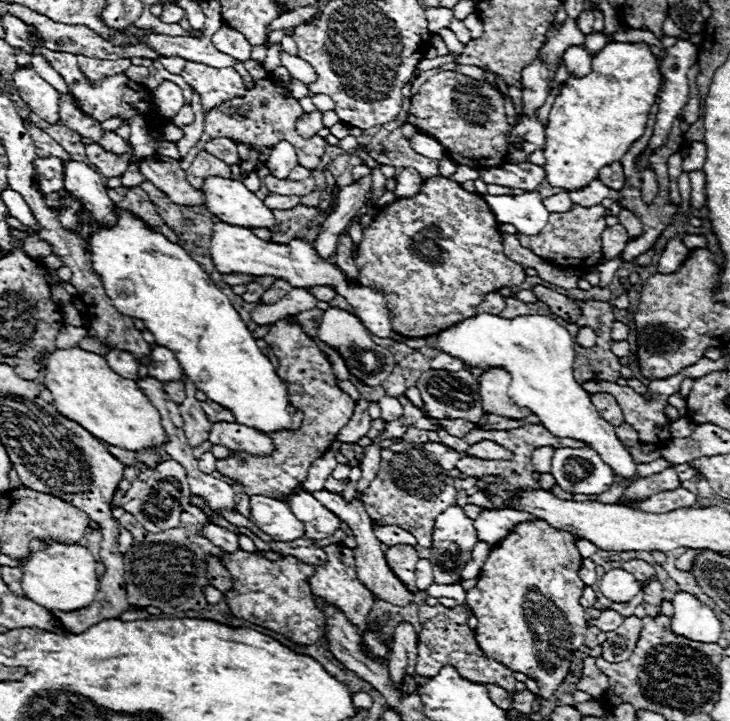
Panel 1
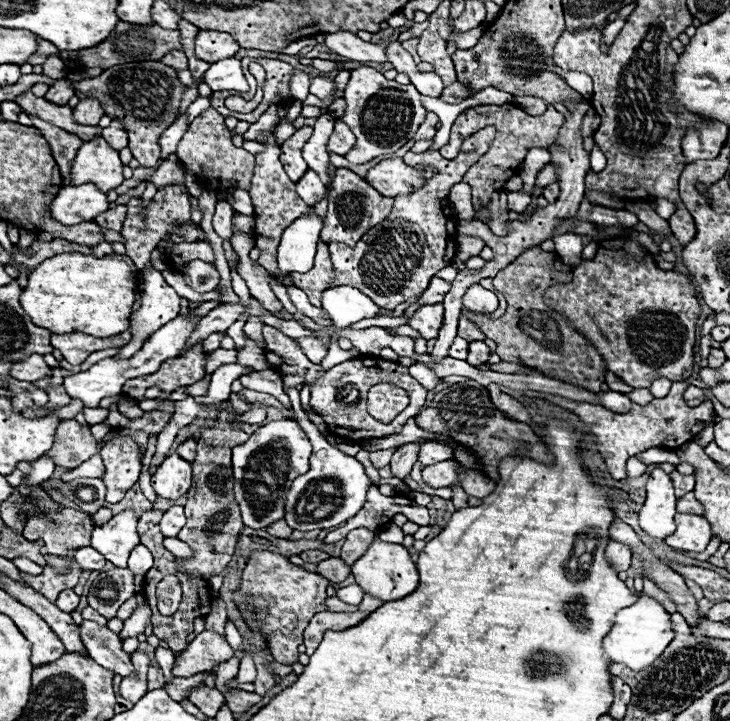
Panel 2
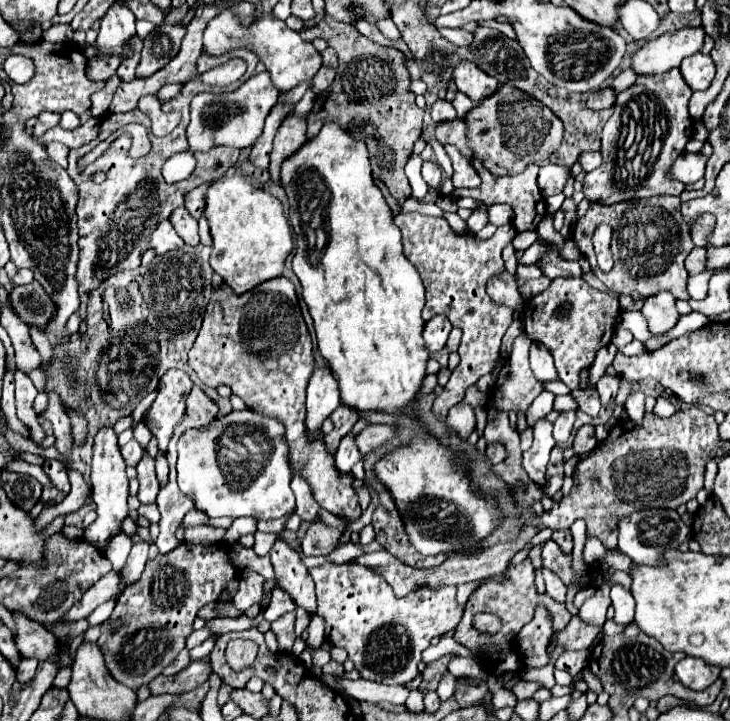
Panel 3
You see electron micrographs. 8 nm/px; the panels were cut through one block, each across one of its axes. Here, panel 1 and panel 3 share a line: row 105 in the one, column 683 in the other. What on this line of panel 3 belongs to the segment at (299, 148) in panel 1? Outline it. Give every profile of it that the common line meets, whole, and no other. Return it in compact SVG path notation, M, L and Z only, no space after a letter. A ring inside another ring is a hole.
M652 196L646 200L624 200L622 204L590 204L586 216L576 220L576 224L572 228L572 240L576 242L578 250L588 258L592 272L606 284L606 288L610 292L616 292L616 294L638 292L642 296L654 296L654 294L666 290L666 292L674 292L674 296L680 300L688 300L690 298L686 292L688 272L684 268L684 260L690 254L690 250L694 248L694 244L690 238L690 230L688 230L686 222L682 220L682 214L680 214L680 202L682 200L678 196ZM600 224L610 224L614 230L614 234L612 234L614 268L610 272L600 272L600 268L596 266L596 258L594 258L592 236Z

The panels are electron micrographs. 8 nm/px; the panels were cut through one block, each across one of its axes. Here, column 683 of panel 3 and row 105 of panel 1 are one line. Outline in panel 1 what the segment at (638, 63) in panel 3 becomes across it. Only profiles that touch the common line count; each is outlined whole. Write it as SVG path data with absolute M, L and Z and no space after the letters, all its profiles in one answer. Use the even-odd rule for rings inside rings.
M30 66L20 68L14 74L14 86L20 98L48 124L60 122L60 94L42 80Z

